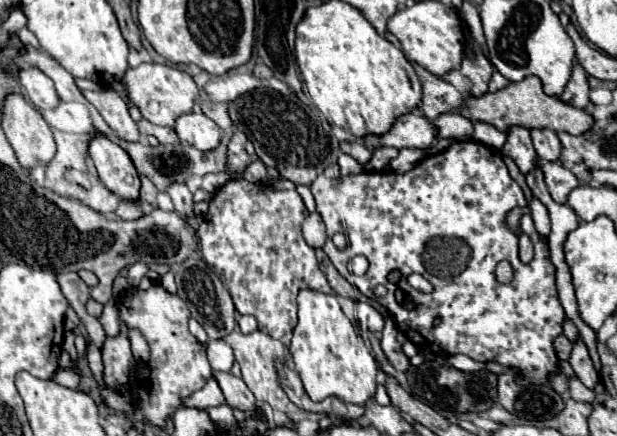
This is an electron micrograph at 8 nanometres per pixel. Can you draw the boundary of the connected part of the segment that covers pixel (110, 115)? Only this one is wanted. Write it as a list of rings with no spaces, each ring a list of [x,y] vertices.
[[[106,88],[106,90],[100,90],[100,92],[82,90],[82,94],[90,104],[94,104],[98,108],[98,112],[104,116],[108,126],[122,140],[128,140],[128,142],[138,142],[140,140],[138,126],[128,112],[128,104],[124,102],[124,98],[116,90],[112,90],[112,88]]]

